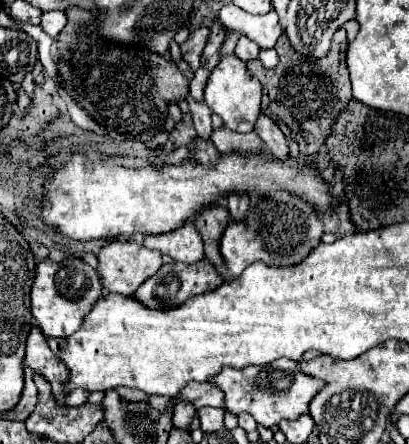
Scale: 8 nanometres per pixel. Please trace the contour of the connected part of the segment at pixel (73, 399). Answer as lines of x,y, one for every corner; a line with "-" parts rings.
76,388
76,390
72,390
72,392
68,394
66,404
68,404
68,406
78,406
78,404
84,404
84,402
88,400
88,396
90,396
90,392
88,392
86,388

